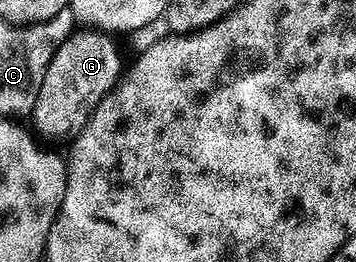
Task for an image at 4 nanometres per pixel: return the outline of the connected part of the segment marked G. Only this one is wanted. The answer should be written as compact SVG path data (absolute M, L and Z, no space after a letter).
M83 27L67 36L65 43L57 47L57 55L53 55L45 79L41 79L41 91L33 110L33 129L40 138L52 137L55 141L66 142L76 137L87 125L93 111L119 85L125 65L123 67L119 58L115 41L112 34Z

